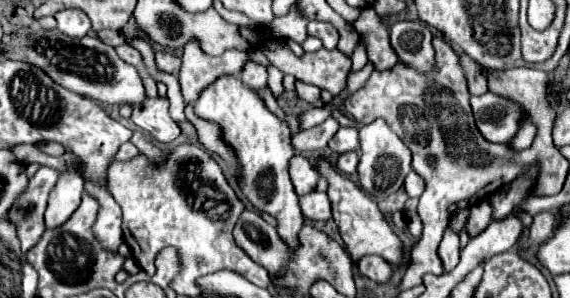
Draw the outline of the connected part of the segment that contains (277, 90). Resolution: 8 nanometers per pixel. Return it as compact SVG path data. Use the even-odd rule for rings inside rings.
M271 66L267 72L269 72L269 88L271 88L273 96L279 98L283 94L283 72L277 68L271 68Z

